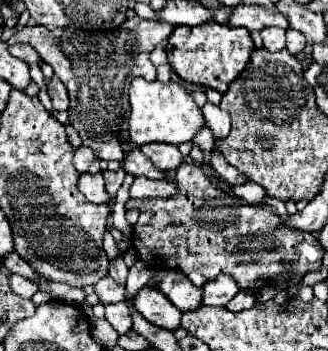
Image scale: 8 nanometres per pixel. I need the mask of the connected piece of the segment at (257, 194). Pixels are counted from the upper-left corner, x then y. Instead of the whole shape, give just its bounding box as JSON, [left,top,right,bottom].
[233,182,267,204]

